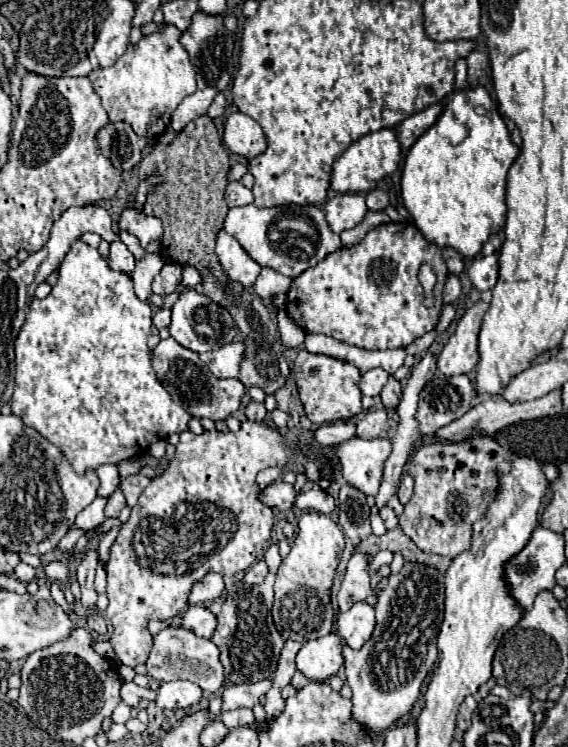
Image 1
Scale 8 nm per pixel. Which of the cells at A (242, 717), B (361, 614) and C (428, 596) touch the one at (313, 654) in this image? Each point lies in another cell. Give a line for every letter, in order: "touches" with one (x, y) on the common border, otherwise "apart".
A: apart
B: touches (341, 636)
C: touches (343, 656)

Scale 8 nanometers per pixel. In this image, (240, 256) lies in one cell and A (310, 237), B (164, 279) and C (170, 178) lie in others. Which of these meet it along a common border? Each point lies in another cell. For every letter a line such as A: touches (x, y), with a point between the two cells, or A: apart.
A: touches (243, 247)
B: apart
C: touches (223, 267)

